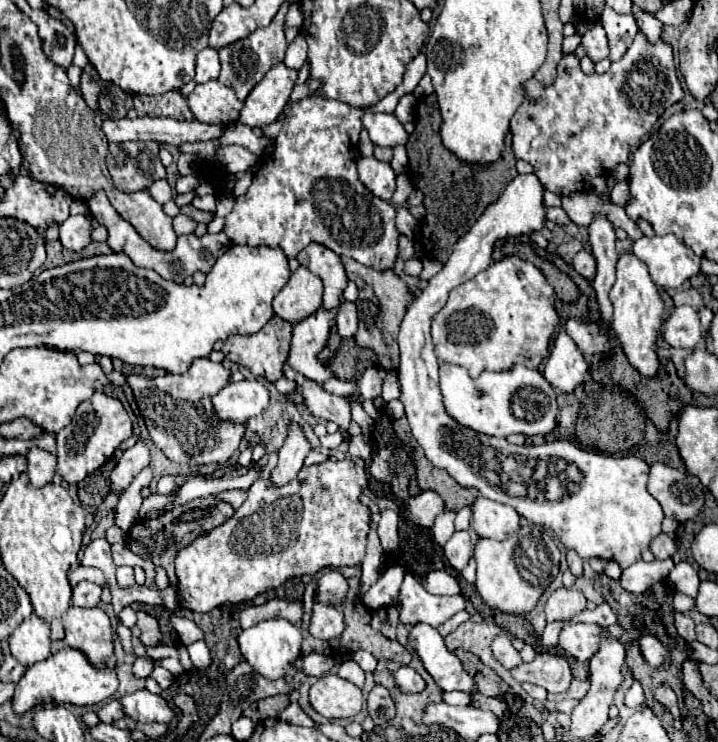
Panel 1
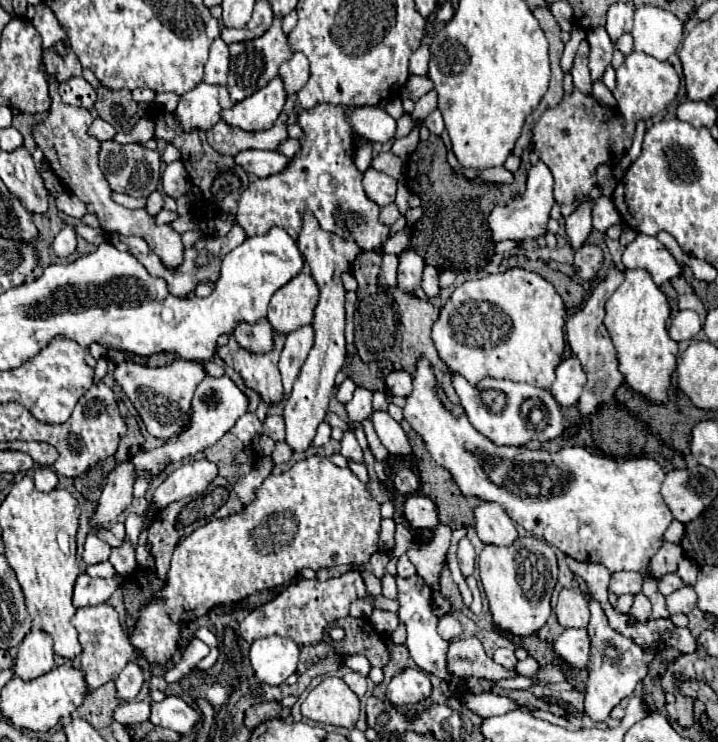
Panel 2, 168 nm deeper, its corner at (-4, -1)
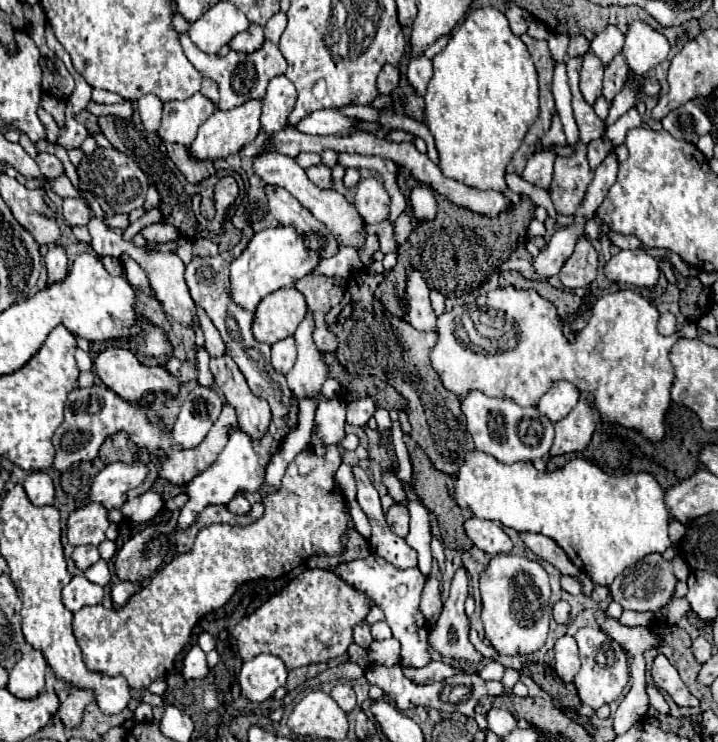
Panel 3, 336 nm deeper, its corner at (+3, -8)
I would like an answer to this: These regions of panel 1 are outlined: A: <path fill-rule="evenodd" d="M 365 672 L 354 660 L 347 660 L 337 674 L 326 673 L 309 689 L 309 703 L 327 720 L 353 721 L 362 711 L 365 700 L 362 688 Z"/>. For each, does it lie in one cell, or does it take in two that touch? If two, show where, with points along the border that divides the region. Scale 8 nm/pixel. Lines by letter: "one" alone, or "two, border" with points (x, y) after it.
A: two, border (335, 674), (348, 680), (361, 689)

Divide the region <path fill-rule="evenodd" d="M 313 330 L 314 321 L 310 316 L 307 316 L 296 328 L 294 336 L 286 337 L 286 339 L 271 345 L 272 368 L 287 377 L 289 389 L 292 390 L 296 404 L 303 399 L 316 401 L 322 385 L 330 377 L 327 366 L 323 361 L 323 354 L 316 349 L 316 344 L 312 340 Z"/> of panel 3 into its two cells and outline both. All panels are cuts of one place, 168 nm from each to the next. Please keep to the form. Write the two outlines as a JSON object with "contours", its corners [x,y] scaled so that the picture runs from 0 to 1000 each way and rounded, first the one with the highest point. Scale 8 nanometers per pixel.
{"contours":[[[[428,426],[409,447],[414,484],[408,497],[397,508],[412,544],[422,538],[440,540],[448,519],[460,508],[450,487],[450,477],[440,470],[440,464],[435,458],[436,445],[437,433]]],[[[409,453],[398,454],[377,465],[379,496],[400,505],[408,497],[414,484],[414,466]]]]}

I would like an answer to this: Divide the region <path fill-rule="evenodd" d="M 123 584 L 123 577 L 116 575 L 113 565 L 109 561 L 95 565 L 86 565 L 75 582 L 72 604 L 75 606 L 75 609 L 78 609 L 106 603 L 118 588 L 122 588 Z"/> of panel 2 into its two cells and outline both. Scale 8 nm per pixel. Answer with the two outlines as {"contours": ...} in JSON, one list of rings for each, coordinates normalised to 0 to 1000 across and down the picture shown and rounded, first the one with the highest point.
{"contours":[[[[152,756],[132,761],[120,761],[114,770],[127,776],[127,779],[152,779],[162,775],[157,761]]],[[[113,770],[104,784],[100,814],[109,821],[148,813],[171,787],[171,778],[164,775],[152,779],[127,779]]]]}

